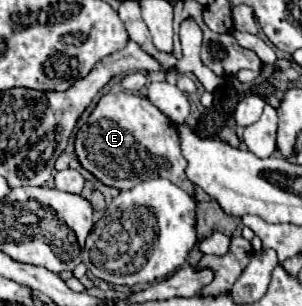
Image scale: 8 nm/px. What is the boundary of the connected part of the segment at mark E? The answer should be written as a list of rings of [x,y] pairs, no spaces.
[[[126,92],[106,94],[98,100],[88,120],[76,132],[74,152],[82,168],[86,168],[106,186],[132,190],[142,180],[160,176],[186,190],[192,198],[196,196],[196,186],[184,172],[186,160],[180,152],[178,126],[168,122],[162,112],[156,112],[152,104],[146,106],[140,102],[126,102]]]

